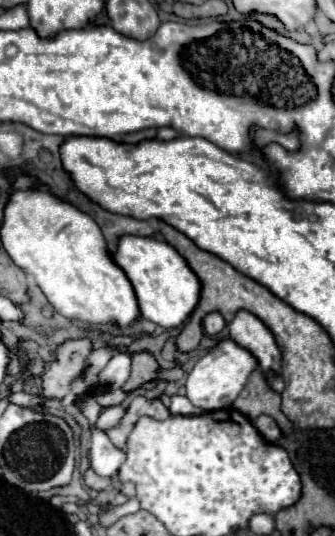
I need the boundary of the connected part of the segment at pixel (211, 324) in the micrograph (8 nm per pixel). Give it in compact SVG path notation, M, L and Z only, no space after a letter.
M211 311L211 313L205 315L205 319L203 319L203 327L205 327L205 331L207 331L209 335L217 335L217 333L225 327L225 319L221 317L219 311Z

